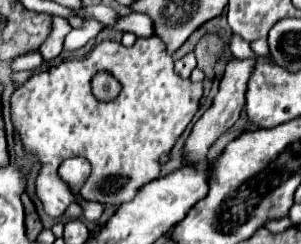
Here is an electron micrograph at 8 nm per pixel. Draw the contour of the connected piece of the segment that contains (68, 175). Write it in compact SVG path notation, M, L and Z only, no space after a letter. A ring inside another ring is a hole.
M70 158L70 160L62 162L58 172L60 172L62 180L70 184L72 190L78 190L90 174L90 164L84 158Z

